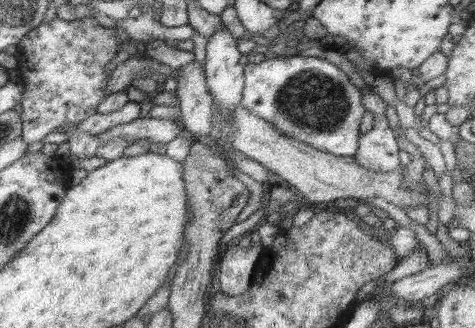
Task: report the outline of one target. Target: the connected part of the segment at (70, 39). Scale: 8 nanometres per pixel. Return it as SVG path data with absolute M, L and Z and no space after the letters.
M59 17L42 22L27 32L19 42L21 54L17 57L17 70L21 72L20 83L23 85L20 106L22 106L22 134L26 144L42 140L50 132L56 132L65 124L78 124L94 116L98 105L107 97L104 91L108 76L104 68L118 52L118 34L114 29L102 26L95 17L84 17L72 21Z

